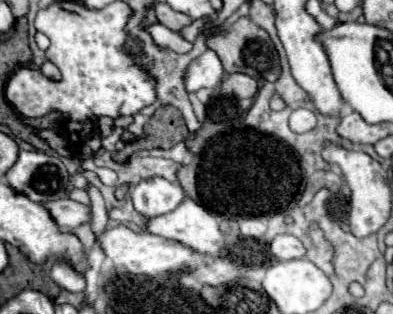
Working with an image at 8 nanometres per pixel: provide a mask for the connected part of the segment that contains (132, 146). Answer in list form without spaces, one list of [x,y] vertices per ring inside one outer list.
[[[160,107],[150,117],[144,131],[146,133],[140,135],[140,137],[124,131],[122,139],[130,141],[130,143],[124,149],[116,151],[112,155],[112,159],[118,161],[118,163],[126,163],[126,159],[130,159],[130,155],[140,151],[140,149],[154,149],[154,147],[168,149],[168,147],[172,147],[172,143],[184,141],[190,135],[186,125],[184,125],[184,119],[182,119],[182,115],[176,107]]]

